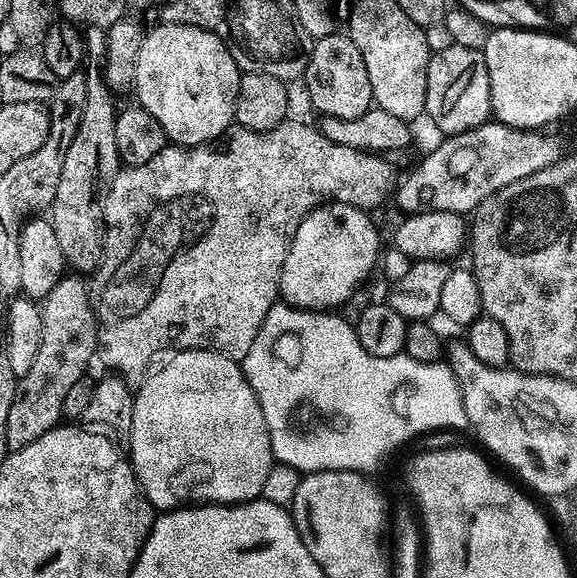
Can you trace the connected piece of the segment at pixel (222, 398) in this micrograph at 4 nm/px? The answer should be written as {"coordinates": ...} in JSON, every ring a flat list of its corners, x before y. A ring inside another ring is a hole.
{"coordinates":[[209,349,180,350,176,351,170,358,172,359,156,374,154,372,148,373,144,377,143,383,134,391,133,424,129,431,129,439,131,438,129,457,131,467,135,469,139,487,143,489,143,494,159,512,178,509,190,504,235,505,238,502,254,501,262,495,265,479,269,476,275,461,264,412,261,410,256,393,253,392,252,386,243,375,242,365,234,358]]}

